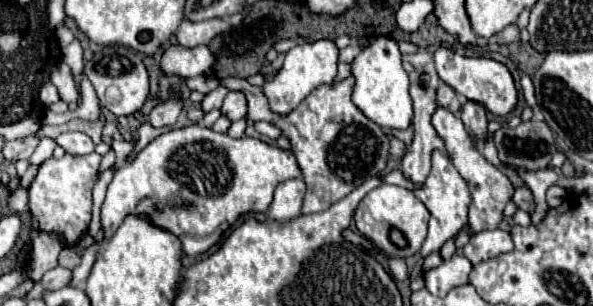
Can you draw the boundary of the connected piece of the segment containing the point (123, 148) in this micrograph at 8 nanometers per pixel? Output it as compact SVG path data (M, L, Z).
M106 136L104 142L116 152L114 170L118 170L118 168L128 160L128 156L130 156L130 152L132 152L132 140L120 140L120 142L116 142L116 140L112 140L110 136Z

